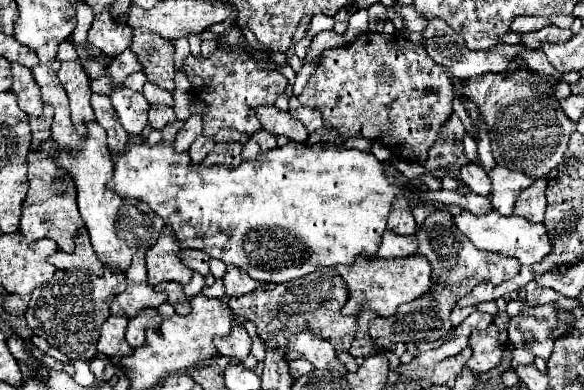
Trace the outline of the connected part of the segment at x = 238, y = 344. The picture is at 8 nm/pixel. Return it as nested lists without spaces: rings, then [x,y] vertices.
[[[234,326],[232,332],[230,332],[230,336],[226,336],[226,338],[214,338],[214,344],[216,344],[218,354],[222,354],[222,356],[246,358],[250,354],[250,348],[252,348],[252,338],[244,330],[244,326]]]

